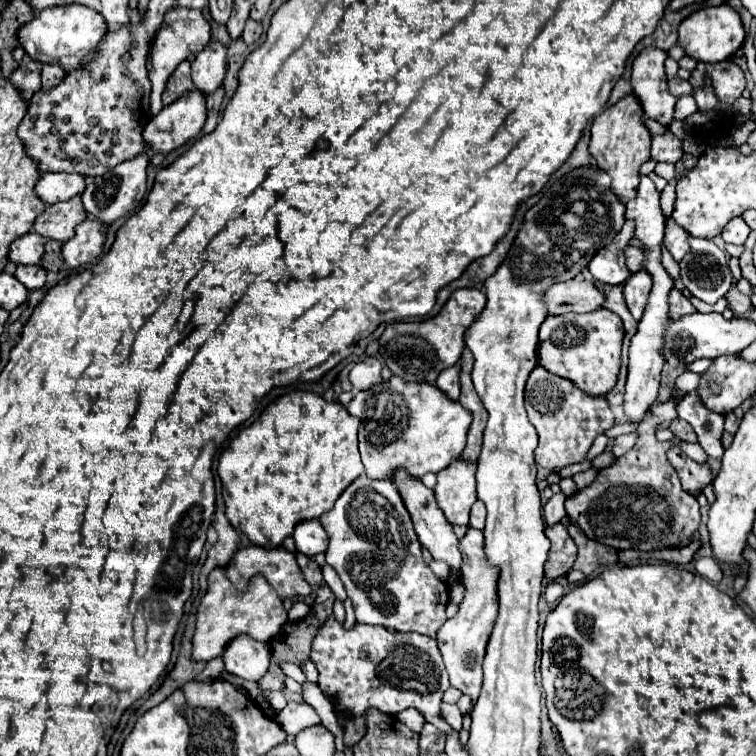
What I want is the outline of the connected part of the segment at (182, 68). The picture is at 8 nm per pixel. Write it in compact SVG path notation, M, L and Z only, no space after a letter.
M184 61L182 65L176 67L174 75L170 75L166 83L166 91L162 93L162 103L170 105L174 103L180 95L184 95L188 89L192 89L192 79L190 79L190 63Z

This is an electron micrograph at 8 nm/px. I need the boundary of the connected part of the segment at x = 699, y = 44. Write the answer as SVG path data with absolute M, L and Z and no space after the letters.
M730 5L702 7L694 11L690 17L686 17L680 23L678 33L680 33L678 45L686 49L686 55L690 55L696 61L704 61L704 63L718 63L718 61L730 59L742 47L744 37L746 37L742 19Z

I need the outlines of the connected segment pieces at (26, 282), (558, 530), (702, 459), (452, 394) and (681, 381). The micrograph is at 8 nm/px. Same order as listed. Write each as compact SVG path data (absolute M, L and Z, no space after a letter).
M18 265L14 271L14 277L28 289L40 289L46 283L46 271L40 265Z
M562 523L552 525L546 529L546 535L550 539L550 553L546 563L546 579L556 581L560 577L566 577L572 569L572 563L576 559L576 545L570 539L566 527Z
M680 443L682 451L697 463L705 463L708 459L707 454L698 443Z
M454 365L454 367L448 367L446 371L442 371L442 373L438 375L438 379L436 379L438 389L440 389L448 399L458 399L458 395L460 395L458 377L460 377L460 365Z
M686 371L686 373L682 373L682 375L678 377L678 381L676 381L676 389L684 391L684 393L690 393L690 391L696 389L698 379L700 379L700 375L696 375L696 373L688 373L688 371Z

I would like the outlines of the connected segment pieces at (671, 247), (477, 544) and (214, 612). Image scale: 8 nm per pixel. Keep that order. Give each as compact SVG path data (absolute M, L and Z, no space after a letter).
M668 219L668 223L666 223L664 243L666 243L670 255L674 257L674 261L678 261L678 263L680 263L682 257L690 251L690 245L688 245L688 233L686 233L682 227L678 227L678 225L674 223L674 219Z
M468 527L468 533L460 539L460 551L462 551L462 573L464 573L466 595L458 613L442 625L438 633L438 645L444 657L446 671L450 675L450 685L462 691L464 695L480 695L482 655L498 611L498 595L496 595L498 571L486 563L482 531Z
M216 567L208 575L208 589L202 597L198 609L196 609L196 629L192 637L192 659L194 661L208 661L226 649L226 645L236 639L238 635L248 635L254 641L268 643L286 623L286 609L282 605L282 599L278 599L278 593L266 583L266 579L256 577L250 583L250 589L240 593L232 587L232 583L226 579L224 569Z

